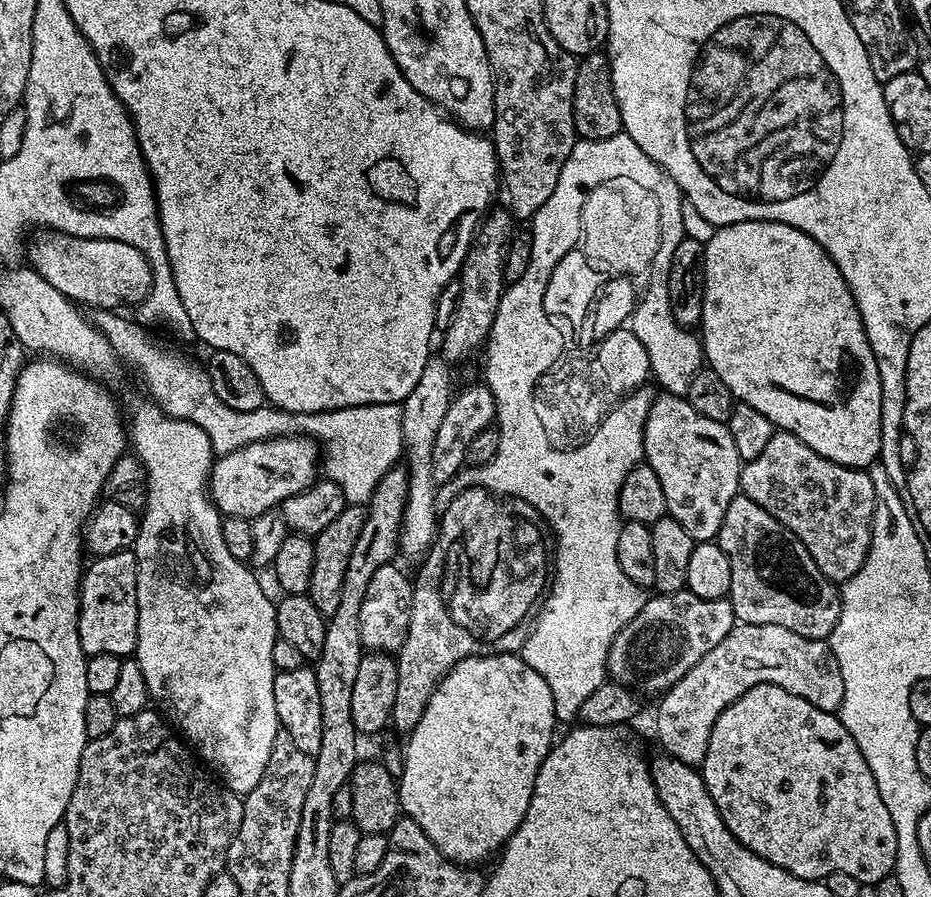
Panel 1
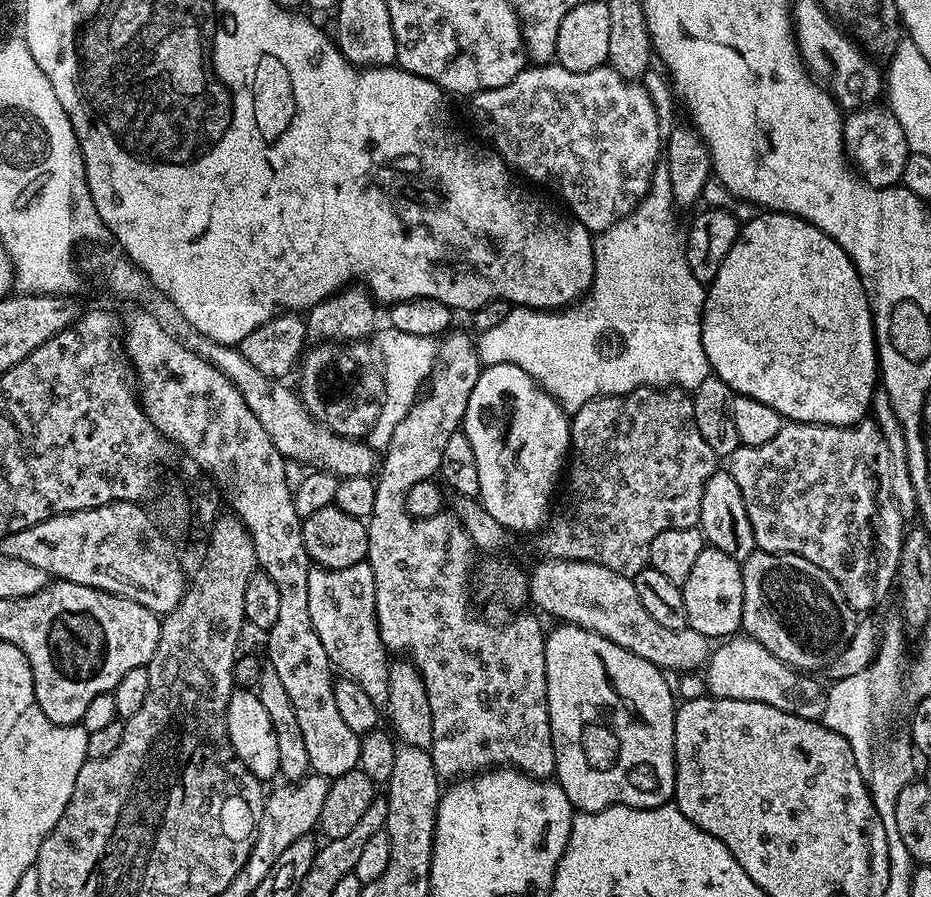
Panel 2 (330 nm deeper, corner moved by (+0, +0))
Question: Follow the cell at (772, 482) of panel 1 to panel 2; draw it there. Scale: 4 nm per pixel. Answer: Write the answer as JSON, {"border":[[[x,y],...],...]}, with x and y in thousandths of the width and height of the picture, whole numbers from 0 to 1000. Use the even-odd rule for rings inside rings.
{"border":[[[929,466],[919,473],[914,473],[905,477],[904,475],[892,475],[890,473],[857,473],[854,470],[843,472],[840,479],[836,479],[836,484],[831,484],[831,488],[827,488],[827,493],[823,493],[818,497],[810,497],[809,499],[800,499],[798,497],[792,499],[789,506],[784,509],[784,525],[788,537],[793,537],[793,546],[797,546],[797,555],[801,560],[801,573],[806,577],[806,586],[810,591],[810,604],[813,612],[817,615],[847,615],[854,620],[866,622],[866,627],[874,627],[874,631],[879,631],[883,635],[887,635],[887,640],[892,640],[892,644],[896,644],[896,649],[900,649],[900,653],[904,658],[904,662],[909,667],[909,671],[915,677],[916,682],[921,685],[932,685],[938,681],[937,677],[944,671],[945,664],[950,664],[954,659],[959,659],[960,652],[965,647],[967,635],[967,614],[971,608],[971,594],[973,592],[972,576],[967,574],[962,556],[960,555],[960,546],[956,542],[956,502],[952,502],[952,488],[947,488],[947,479],[943,479],[940,468]]]}

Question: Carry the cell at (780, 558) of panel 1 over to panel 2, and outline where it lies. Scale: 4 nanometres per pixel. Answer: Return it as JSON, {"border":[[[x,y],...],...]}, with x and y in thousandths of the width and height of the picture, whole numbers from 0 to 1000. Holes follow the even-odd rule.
{"border":[[[808,615],[797,625],[797,658],[796,701],[849,745],[884,746],[913,716],[919,701],[921,683],[909,671],[900,649],[860,620]]]}

